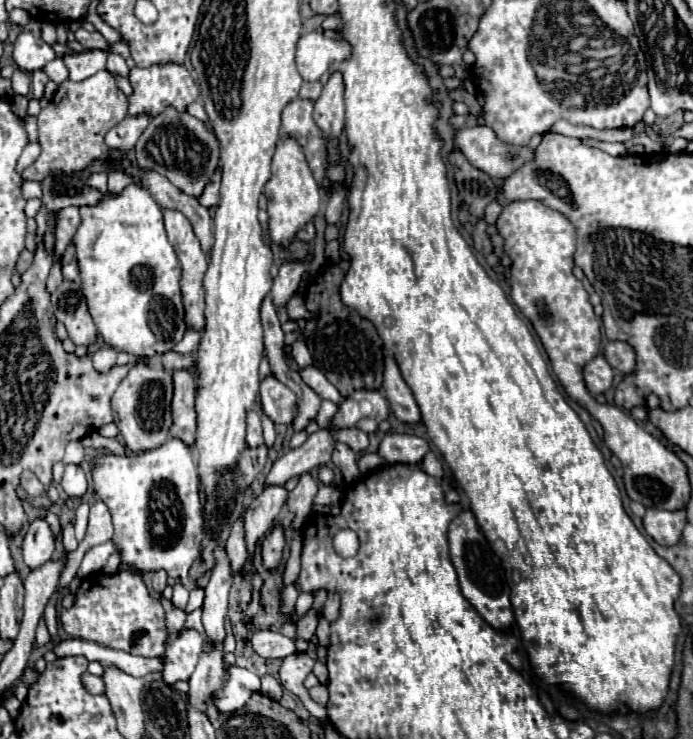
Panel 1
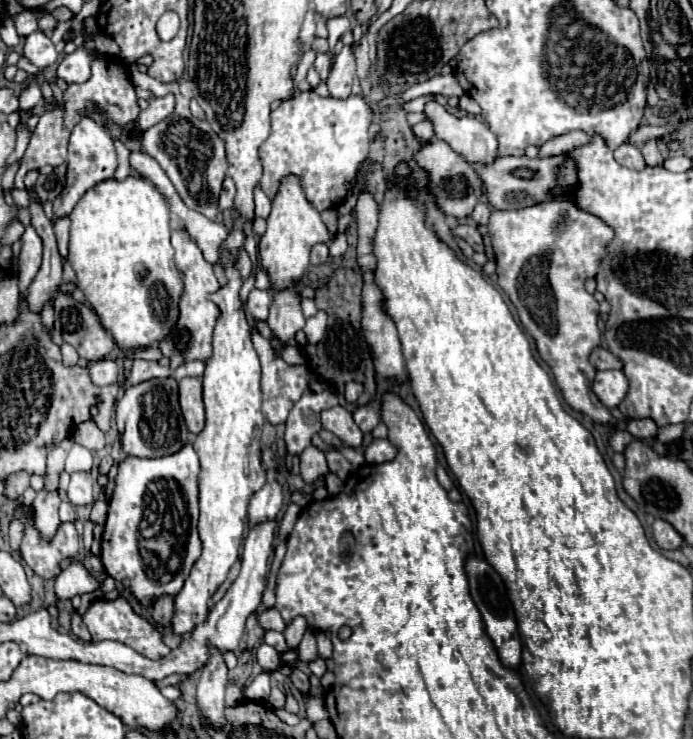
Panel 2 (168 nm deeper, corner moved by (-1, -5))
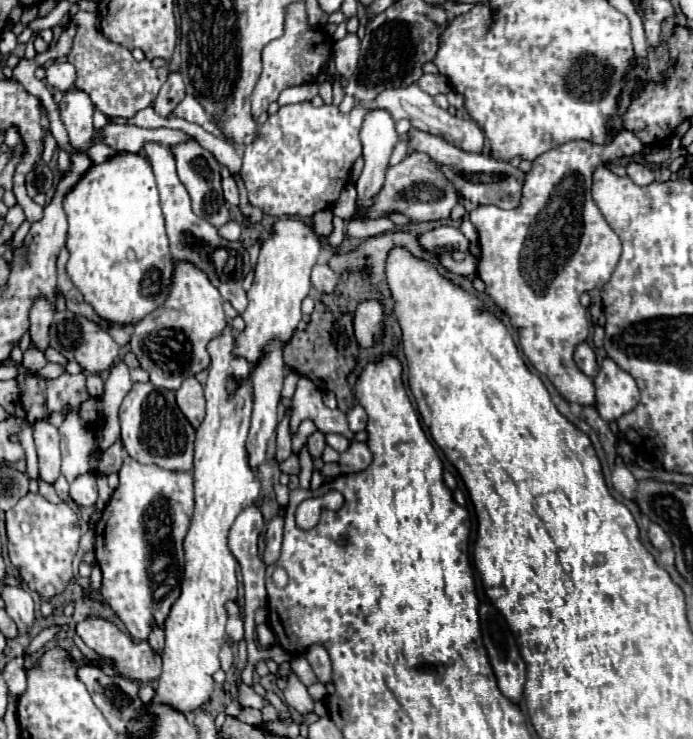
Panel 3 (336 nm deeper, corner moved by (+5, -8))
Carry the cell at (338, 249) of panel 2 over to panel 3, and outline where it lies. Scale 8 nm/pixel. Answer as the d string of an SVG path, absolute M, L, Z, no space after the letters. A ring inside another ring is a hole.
M334 216L334 232L328 236L328 242L332 248L338 248L344 242L344 220Z

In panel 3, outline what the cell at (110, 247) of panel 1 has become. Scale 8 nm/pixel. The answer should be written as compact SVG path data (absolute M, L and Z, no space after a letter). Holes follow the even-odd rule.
M122 152L104 164L94 164L80 184L76 184L76 188L72 188L72 192L64 198L64 212L68 216L66 248L70 250L66 272L100 318L120 326L138 324L166 302L174 264L168 248L156 180L142 154Z

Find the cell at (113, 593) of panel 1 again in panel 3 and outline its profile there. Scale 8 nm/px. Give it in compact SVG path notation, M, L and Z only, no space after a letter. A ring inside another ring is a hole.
M88 618L78 624L78 636L84 640L86 646L96 650L100 656L108 656L116 660L116 670L122 676L128 676L130 680L136 682L150 682L156 680L162 672L162 656L148 644L148 642L136 642L132 636L122 632L114 622L106 618Z

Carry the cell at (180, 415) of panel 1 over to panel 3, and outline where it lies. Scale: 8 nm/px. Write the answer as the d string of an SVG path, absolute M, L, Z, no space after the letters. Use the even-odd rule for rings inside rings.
M188 378L182 382L182 386L176 390L176 402L182 414L188 418L192 428L198 428L204 420L204 396L202 396L202 384L196 378Z

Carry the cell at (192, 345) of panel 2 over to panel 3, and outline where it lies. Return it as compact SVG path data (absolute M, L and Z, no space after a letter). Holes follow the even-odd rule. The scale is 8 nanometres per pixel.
M188 260L176 262L174 284L168 300L152 316L140 320L130 338L130 350L140 360L140 368L150 372L152 384L178 390L186 378L208 368L210 356L206 344L226 328L222 302L224 298L198 266Z

